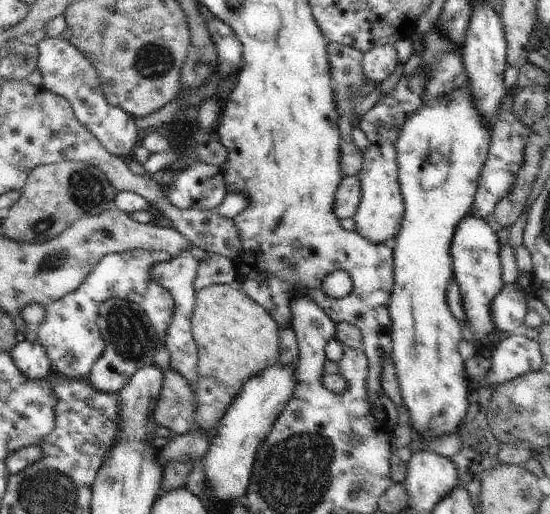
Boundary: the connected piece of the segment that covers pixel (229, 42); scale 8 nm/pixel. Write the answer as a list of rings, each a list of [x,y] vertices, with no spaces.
[[[215,16],[207,25],[219,56],[216,70],[221,77],[238,72],[236,70],[239,70],[243,64],[243,46],[236,33],[223,20]]]

